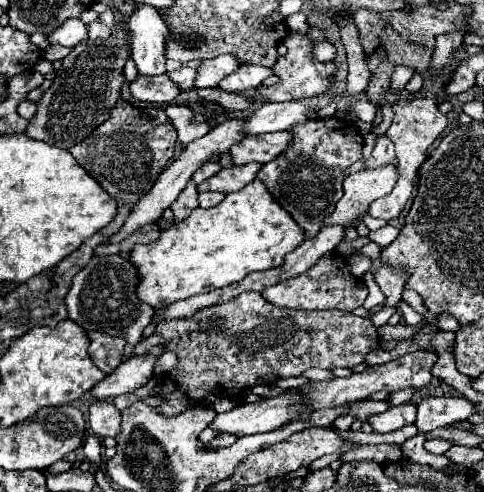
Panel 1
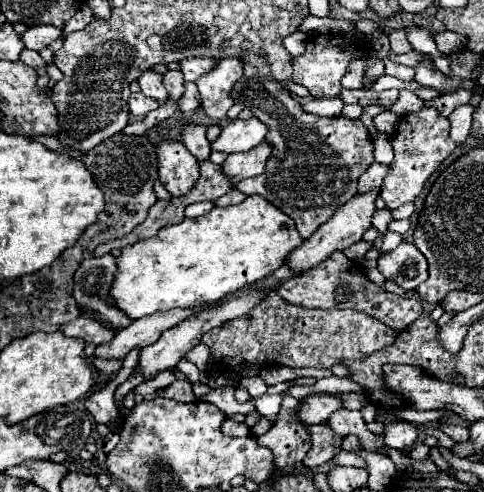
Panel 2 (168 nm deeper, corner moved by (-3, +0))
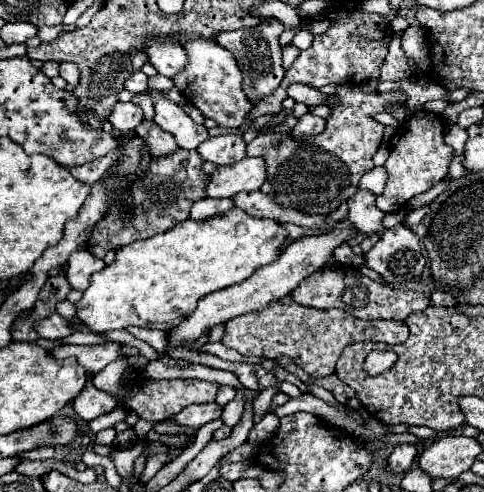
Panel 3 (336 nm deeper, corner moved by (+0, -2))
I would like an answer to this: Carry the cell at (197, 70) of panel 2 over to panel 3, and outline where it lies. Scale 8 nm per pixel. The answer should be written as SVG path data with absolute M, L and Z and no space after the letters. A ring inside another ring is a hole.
M151 40L151 42L145 44L145 50L149 54L151 64L163 76L173 78L175 74L183 72L183 68L187 66L187 52L181 46L173 44L173 42Z

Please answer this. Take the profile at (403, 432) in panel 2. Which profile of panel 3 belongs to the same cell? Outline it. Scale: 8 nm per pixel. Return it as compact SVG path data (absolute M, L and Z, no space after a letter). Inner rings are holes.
M397 444L393 454L389 456L389 466L393 468L393 472L399 472L399 474L407 472L415 454L417 454L417 450L413 444Z

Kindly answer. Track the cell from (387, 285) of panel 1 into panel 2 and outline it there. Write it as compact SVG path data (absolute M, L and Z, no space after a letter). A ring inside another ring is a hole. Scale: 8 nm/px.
M400 242L394 250L384 252L378 258L378 270L404 290L416 290L428 278L428 262L410 242Z

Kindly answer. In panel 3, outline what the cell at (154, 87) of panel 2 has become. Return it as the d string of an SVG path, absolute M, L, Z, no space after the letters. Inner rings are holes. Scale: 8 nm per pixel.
M149 90L149 96L153 98L153 108L155 108L155 122L159 124L161 130L169 132L175 136L175 142L183 150L193 150L201 142L209 138L209 132L205 126L197 126L179 104L171 102L163 92Z

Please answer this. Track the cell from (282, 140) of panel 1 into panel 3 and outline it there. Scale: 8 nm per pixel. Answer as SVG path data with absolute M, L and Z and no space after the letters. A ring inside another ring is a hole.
M249 158L219 166L211 174L211 182L207 186L207 196L211 198L229 198L237 192L253 192L259 190L265 182L265 160L263 158Z

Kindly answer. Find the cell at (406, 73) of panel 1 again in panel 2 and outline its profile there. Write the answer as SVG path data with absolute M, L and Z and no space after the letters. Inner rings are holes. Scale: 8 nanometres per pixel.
M404 28L392 30L392 32L388 34L388 38L390 38L390 48L392 48L392 52L396 52L396 54L402 54L402 52L412 50L410 42L406 40L406 30L404 30Z

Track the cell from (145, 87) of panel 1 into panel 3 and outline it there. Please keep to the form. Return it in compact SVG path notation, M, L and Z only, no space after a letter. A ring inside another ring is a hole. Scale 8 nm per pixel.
M119 102L109 118L113 128L121 130L123 134L129 134L135 126L139 126L143 120L143 110L133 102Z

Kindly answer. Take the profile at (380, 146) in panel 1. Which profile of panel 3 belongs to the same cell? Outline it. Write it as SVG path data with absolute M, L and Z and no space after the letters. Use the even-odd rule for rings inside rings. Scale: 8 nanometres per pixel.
M357 190L355 196L351 196L347 200L349 220L363 234L375 234L381 230L381 218L385 214L375 206L375 198L377 198L377 194L373 194L369 190Z

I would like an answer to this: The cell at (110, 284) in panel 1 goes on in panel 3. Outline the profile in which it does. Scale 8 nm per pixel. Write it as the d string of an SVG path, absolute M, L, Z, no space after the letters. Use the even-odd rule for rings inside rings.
M87 250L73 252L67 262L67 280L73 290L85 292L89 286L91 274L95 274L101 268L105 268L105 262L101 258L91 256L91 252L87 252Z

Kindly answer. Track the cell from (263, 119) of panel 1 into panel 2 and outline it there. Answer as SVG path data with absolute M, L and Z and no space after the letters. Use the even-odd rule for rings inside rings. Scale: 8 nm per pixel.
M256 118L232 120L222 130L222 134L210 144L210 150L226 154L248 152L250 148L264 142L264 136L266 136L266 126L262 126L262 122L258 122Z

